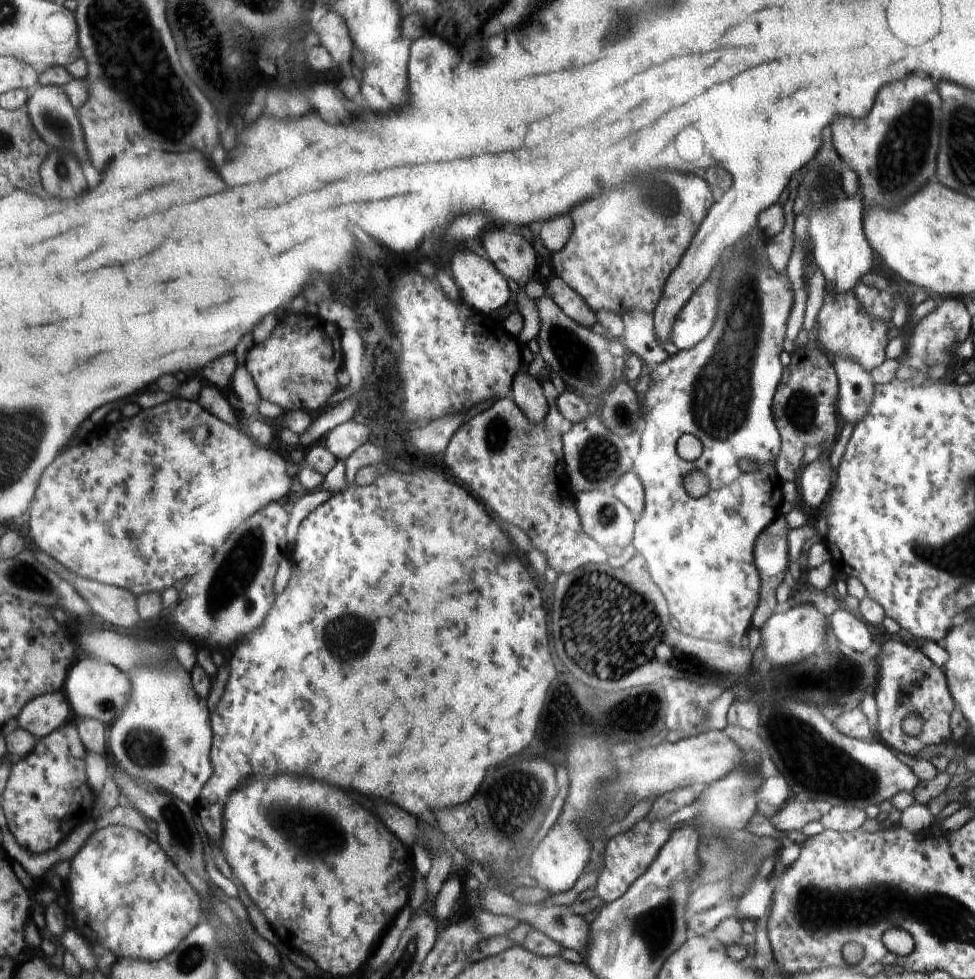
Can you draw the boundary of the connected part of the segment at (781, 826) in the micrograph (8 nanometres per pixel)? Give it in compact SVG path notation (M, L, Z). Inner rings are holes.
M794 799L785 802L784 808L778 810L770 823L776 830L797 831L812 821L820 822L822 814L815 805L815 802L805 799Z

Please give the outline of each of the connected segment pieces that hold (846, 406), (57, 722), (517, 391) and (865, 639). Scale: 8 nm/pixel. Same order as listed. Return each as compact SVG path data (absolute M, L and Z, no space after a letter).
M834 358L834 367L841 379L838 412L842 415L843 424L850 424L854 428L868 414L876 385L871 374L865 372L856 362Z
M66 690L50 692L34 698L18 720L23 728L39 740L65 728L72 716L72 708Z
M526 369L517 374L512 385L513 401L530 419L536 421L541 421L544 416L547 416L548 411L541 385L541 382L530 376Z
M836 610L829 616L829 622L838 642L848 648L856 652L864 652L873 644L870 628L850 611Z

